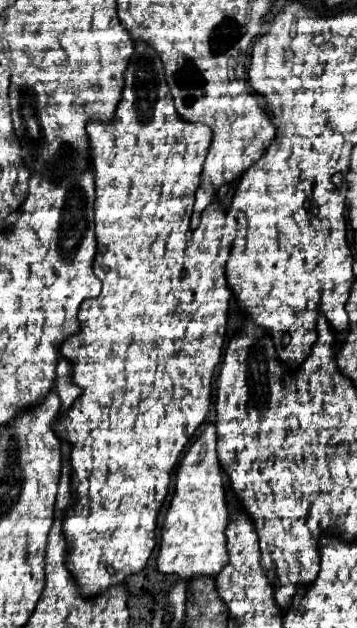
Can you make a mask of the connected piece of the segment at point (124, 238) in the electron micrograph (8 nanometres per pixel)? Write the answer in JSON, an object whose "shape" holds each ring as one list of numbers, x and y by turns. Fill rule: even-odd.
{"shape":[[136,39,134,43,134,55,128,63,128,69,124,73,124,91,122,99,116,107,114,119,112,121,100,121,100,119,90,119,86,125,86,133,90,139,90,157,92,157,92,167,94,167,94,177,96,177,96,239,98,239,98,251,94,259,94,275,102,281,102,293,94,299,86,299,80,305,78,321,80,321,80,331,70,335,60,351,66,359,72,363,72,381,82,387,82,395,74,401,70,411,66,415,58,417,58,423,54,425,58,437,66,439,72,445,72,491,76,493,76,505,66,513,66,523,64,525,64,535,68,541,68,569,72,575,76,575,78,587,86,597,92,597,96,593,106,591,112,585,124,583,128,575,142,571,146,567,146,561,156,545,154,539,154,529,156,529,156,517,158,511,164,503,164,497,170,487,170,473,180,461,182,449,188,443,188,439,194,435,198,425,206,419,208,407,210,407,210,391,212,391,212,377,214,369,220,361,222,347,224,347,224,335,226,335,226,317,228,317,228,303,232,297,232,291,226,281,226,259,230,253,230,241,224,233,226,227,226,213,220,205,218,199,214,199,208,209,200,217,200,225,196,229,190,229,190,215,192,215,192,205,194,205,194,193,202,183,202,165,204,157,208,153,210,141,212,141,212,129,206,123,188,123,184,121,178,111,174,109,174,99,170,95,170,87,164,79,164,69,162,69,162,59,158,51,146,43,144,39]]}

